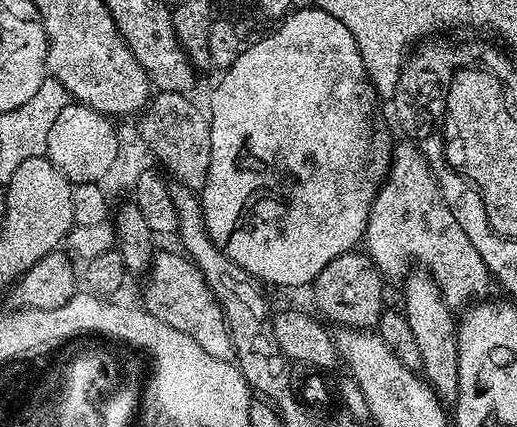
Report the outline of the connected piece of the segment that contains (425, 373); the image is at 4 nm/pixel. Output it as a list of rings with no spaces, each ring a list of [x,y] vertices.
[[[416,267],[403,278],[404,318],[410,323],[410,331],[418,342],[418,351],[422,354],[422,367],[419,372],[434,392],[445,403],[455,402],[458,391],[458,349],[456,347],[457,318],[449,309],[434,278],[427,269]]]

